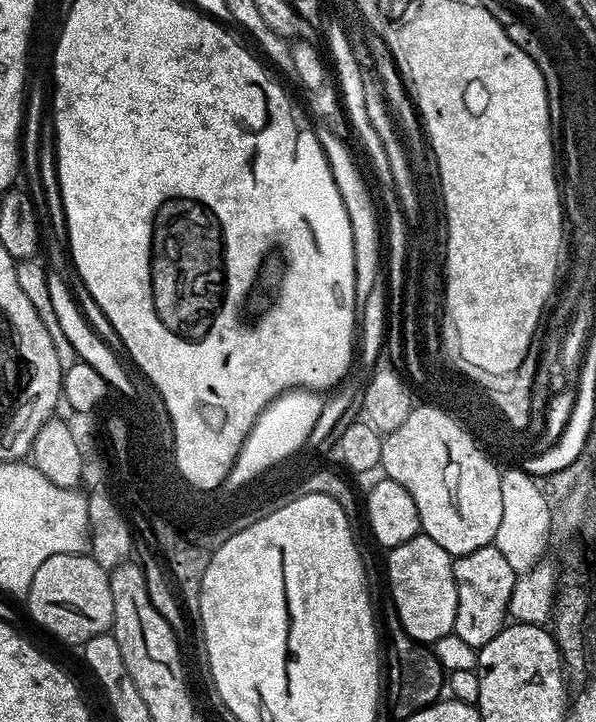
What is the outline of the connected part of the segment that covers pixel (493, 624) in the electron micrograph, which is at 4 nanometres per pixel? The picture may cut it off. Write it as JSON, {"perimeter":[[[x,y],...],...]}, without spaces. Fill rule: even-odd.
{"perimeter":[[[495,546],[455,557],[453,572],[458,594],[457,618],[454,619],[453,633],[462,638],[466,646],[479,650],[506,627],[518,573],[512,569],[510,562],[506,562],[502,550]]]}

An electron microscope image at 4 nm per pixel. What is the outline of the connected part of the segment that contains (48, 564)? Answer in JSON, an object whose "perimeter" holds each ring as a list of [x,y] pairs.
{"perimeter":[[[54,554],[54,558],[46,558],[38,570],[34,570],[34,578],[26,593],[28,612],[36,624],[41,624],[52,636],[57,636],[64,644],[82,646],[90,638],[105,635],[112,627],[114,618],[114,594],[110,594],[109,569],[98,566],[90,554]]]}

